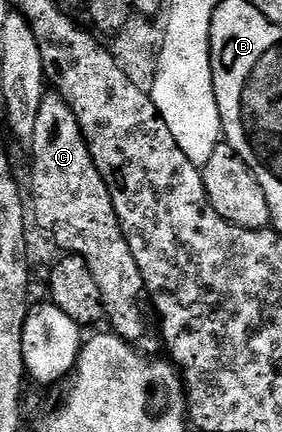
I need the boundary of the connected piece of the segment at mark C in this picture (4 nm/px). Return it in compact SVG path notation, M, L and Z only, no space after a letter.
M47 91L44 99L40 103L40 115L36 115L36 131L34 138L28 143L29 149L34 151L34 166L30 169L30 189L28 185L28 197L32 202L32 217L38 220L38 225L42 229L47 229L50 232L50 237L56 244L62 248L67 254L75 257L82 257L88 263L88 267L92 267L92 275L96 278L96 283L100 287L100 295L104 299L104 311L106 312L105 320L110 321L109 328L118 337L131 343L138 343L142 337L142 332L146 329L146 317L142 314L142 301L144 305L144 294L146 293L146 284L140 275L140 267L136 267L136 259L132 259L132 247L128 247L128 243L124 239L124 231L120 227L120 223L116 219L116 207L112 207L112 195L108 195L108 187L104 183L104 179L100 175L100 171L96 171L96 163L92 159L92 155L88 151L88 143L82 134L80 123L76 119L76 115L72 111L72 107L68 107L68 103L59 93Z

